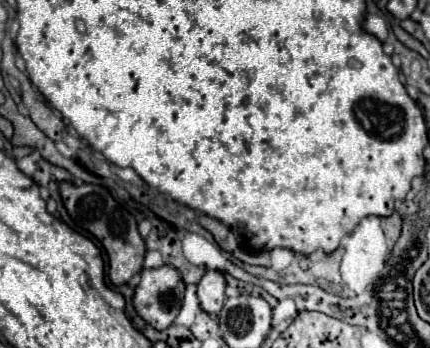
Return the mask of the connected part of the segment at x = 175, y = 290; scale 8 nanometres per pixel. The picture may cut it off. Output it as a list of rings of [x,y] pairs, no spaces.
[[[165,265],[165,267],[159,267],[159,269],[143,269],[141,281],[135,287],[133,307],[143,321],[147,321],[151,327],[161,331],[161,329],[167,329],[173,323],[173,319],[177,317],[177,313],[181,309],[184,291],[185,283],[181,281],[181,277],[177,275],[177,271],[173,267]]]

